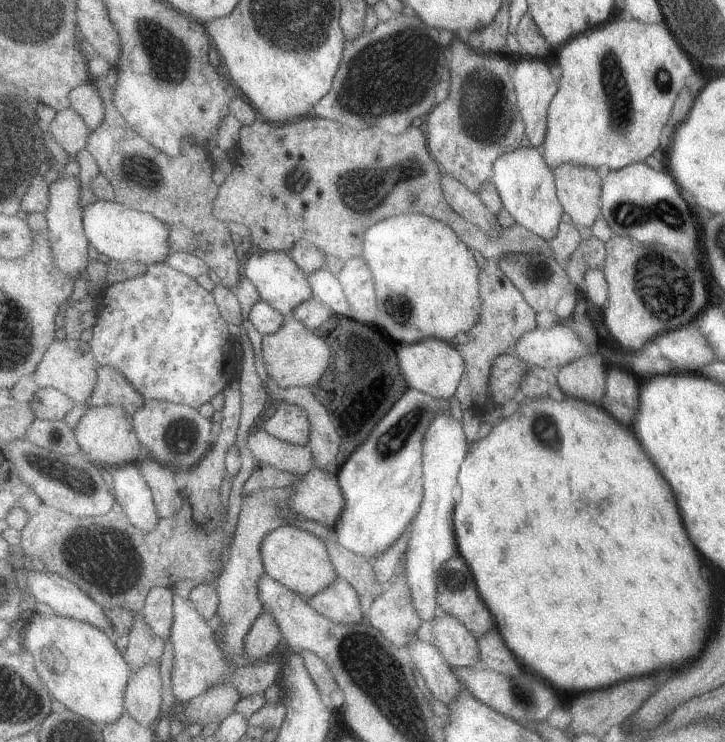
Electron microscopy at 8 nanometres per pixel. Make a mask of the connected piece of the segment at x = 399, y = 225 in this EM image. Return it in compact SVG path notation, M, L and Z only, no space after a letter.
M403 214L387 218L375 226L371 224L363 238L363 256L369 260L377 278L379 306L387 308L399 324L417 326L429 340L437 338L449 344L459 332L465 332L469 336L469 332L479 326L483 318L481 268L477 266L473 248L465 244L465 240L455 232L455 228L427 214Z

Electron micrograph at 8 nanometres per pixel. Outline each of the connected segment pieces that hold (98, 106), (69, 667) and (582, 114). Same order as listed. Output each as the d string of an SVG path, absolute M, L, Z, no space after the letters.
M87 82L85 86L79 86L71 92L71 102L83 120L89 124L89 128L95 132L97 128L101 128L101 124L107 118L107 108L105 102L101 98L99 88L93 82Z
M45 608L31 618L31 628L21 630L21 642L27 640L27 648L37 660L37 672L59 700L59 708L73 710L99 726L109 726L121 720L127 712L127 690L133 672L125 654L115 646L115 640L93 624L57 614L47 616Z
M607 22L605 26L575 36L553 62L561 66L563 76L559 82L559 94L549 108L549 134L545 144L539 148L551 168L609 166L609 170L621 172L637 162L645 162L647 156L655 154L659 146L659 132L671 116L675 98L685 86L687 74L691 74L691 58L677 46L665 22Z

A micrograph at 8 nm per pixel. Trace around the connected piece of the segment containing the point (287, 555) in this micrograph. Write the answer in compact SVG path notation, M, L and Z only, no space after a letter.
M299 524L271 532L267 540L263 542L263 558L265 558L267 574L277 578L281 584L291 588L293 592L305 596L307 600L323 594L339 580L339 572L335 568L335 560L331 558L327 542L303 530Z

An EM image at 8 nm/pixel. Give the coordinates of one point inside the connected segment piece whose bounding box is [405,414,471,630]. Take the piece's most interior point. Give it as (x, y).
(433, 543)

